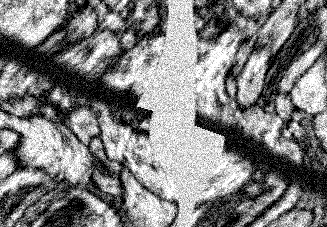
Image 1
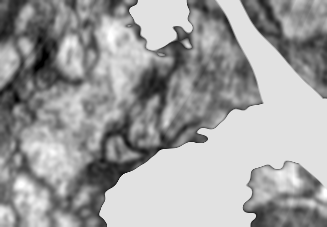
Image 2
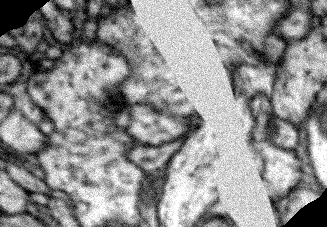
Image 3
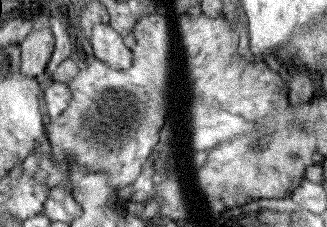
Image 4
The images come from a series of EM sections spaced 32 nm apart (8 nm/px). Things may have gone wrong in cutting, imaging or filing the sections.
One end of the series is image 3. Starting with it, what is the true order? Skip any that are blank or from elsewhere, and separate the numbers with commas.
3, 1, 2, 4

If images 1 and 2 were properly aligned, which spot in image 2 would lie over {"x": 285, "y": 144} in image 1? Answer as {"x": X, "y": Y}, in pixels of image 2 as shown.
{"x": 34, "y": 128}

